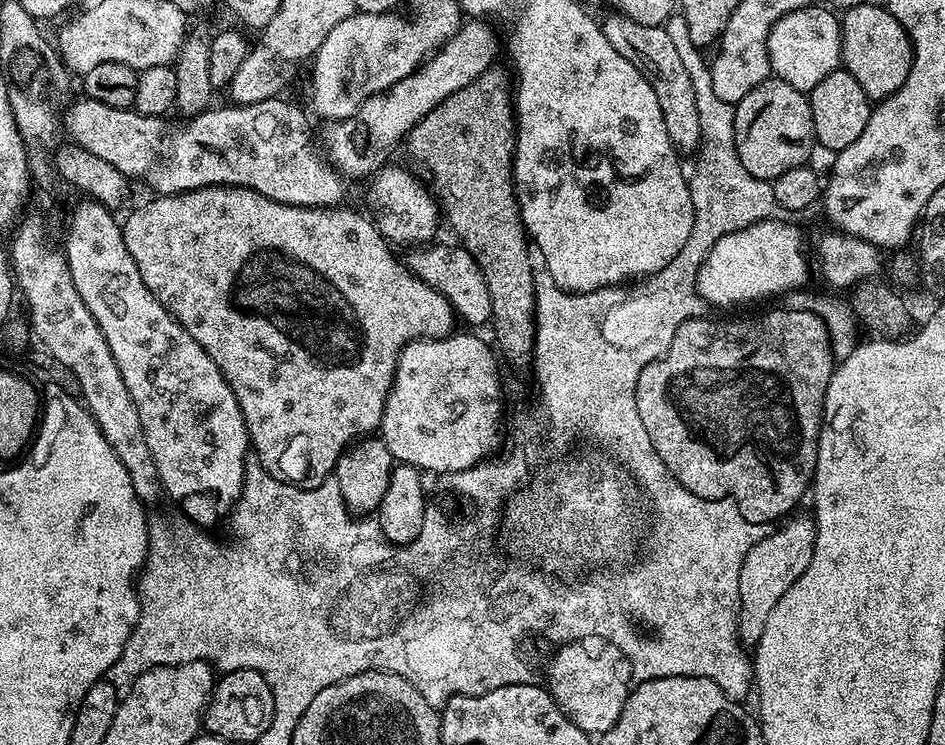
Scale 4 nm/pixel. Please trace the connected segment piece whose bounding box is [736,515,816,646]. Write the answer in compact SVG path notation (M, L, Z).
M811 515L795 516L783 521L785 524L781 532L780 529L773 530L769 536L758 541L744 559L742 574L738 578L740 617L736 633L745 646L755 646L759 642L762 630L766 630L766 618L770 618L774 606L778 606L782 594L786 594L786 590L802 578L802 570L810 566L816 541L816 522Z

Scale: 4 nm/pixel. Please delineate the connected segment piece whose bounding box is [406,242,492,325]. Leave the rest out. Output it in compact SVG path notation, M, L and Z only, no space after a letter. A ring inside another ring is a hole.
M432 242L427 246L416 246L406 256L410 271L422 282L426 282L434 290L438 290L450 302L453 313L460 316L468 324L487 325L492 318L490 306L490 290L486 290L486 278L478 266L478 262L462 246L451 248L448 244Z

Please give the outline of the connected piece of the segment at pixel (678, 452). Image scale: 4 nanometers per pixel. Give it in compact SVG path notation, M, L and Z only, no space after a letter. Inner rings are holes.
M785 306L757 320L710 319L682 322L666 354L642 369L636 387L638 415L658 458L683 488L707 500L731 498L745 513L756 512L755 523L772 524L787 517L812 487L820 420L834 371L832 339L815 313Z

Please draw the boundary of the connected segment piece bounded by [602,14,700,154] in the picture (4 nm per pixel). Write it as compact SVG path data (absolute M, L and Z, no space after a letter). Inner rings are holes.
M611 15L602 20L606 42L610 42L610 46L614 46L614 50L618 50L618 54L622 54L622 58L626 58L626 62L634 65L644 75L646 82L650 82L650 86L658 98L658 106L662 106L662 122L666 122L666 134L670 134L672 147L681 153L695 153L700 142L698 107L694 98L693 83L690 82L690 73L685 69L681 55L677 53L677 49L673 45L673 39L669 37L664 26L642 26L642 22L634 22L626 16Z

